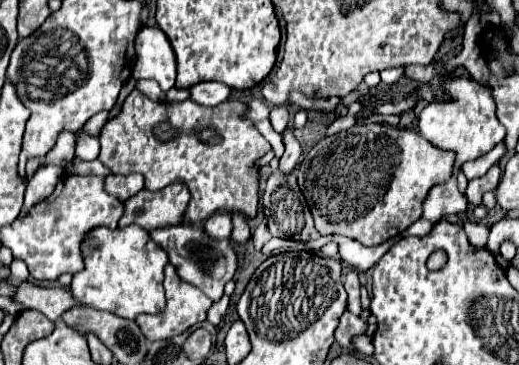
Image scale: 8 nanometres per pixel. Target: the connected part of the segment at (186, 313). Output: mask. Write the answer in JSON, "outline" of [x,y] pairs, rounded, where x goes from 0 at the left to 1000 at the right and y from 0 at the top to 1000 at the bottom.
{"outline":[[[322,726],[322,737],[318,737],[318,775],[314,781],[318,781],[318,803],[322,803],[322,847],[306,863],[268,863],[264,868],[264,890],[272,896],[272,907],[289,934],[329,929],[366,896],[395,879],[399,852],[410,836],[410,825],[395,803],[383,803],[380,786],[353,775],[341,759],[337,732],[329,732],[329,726]]]}

